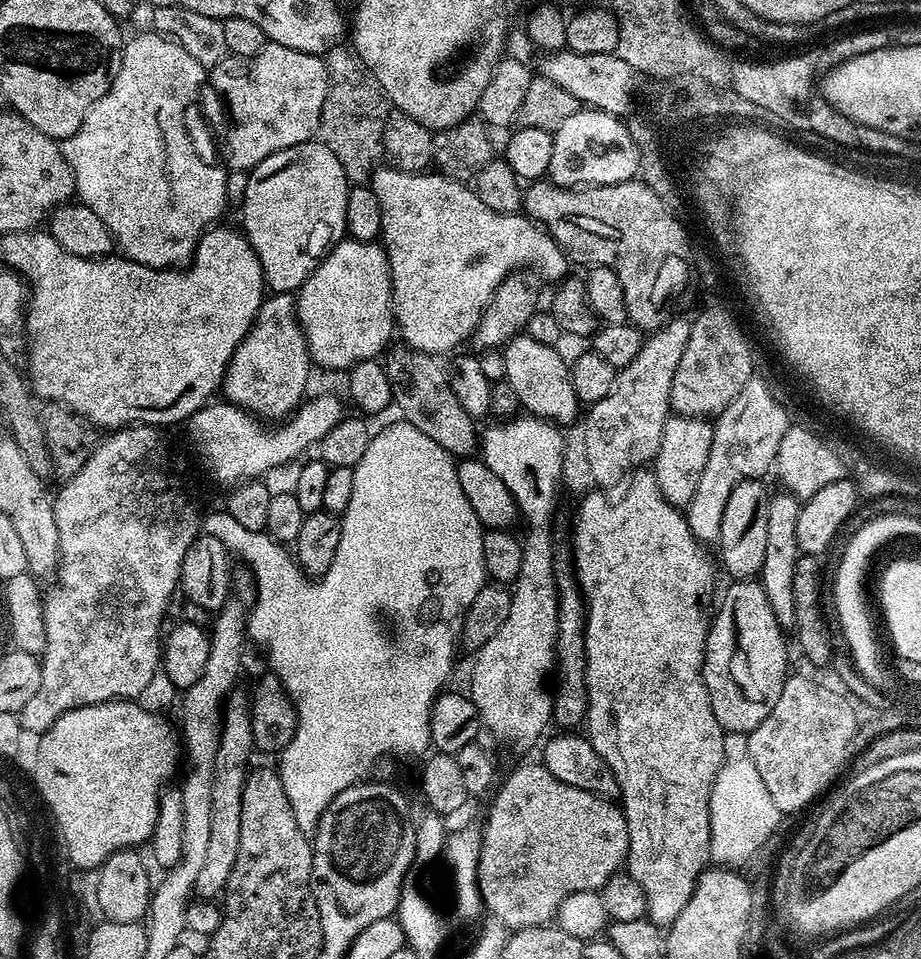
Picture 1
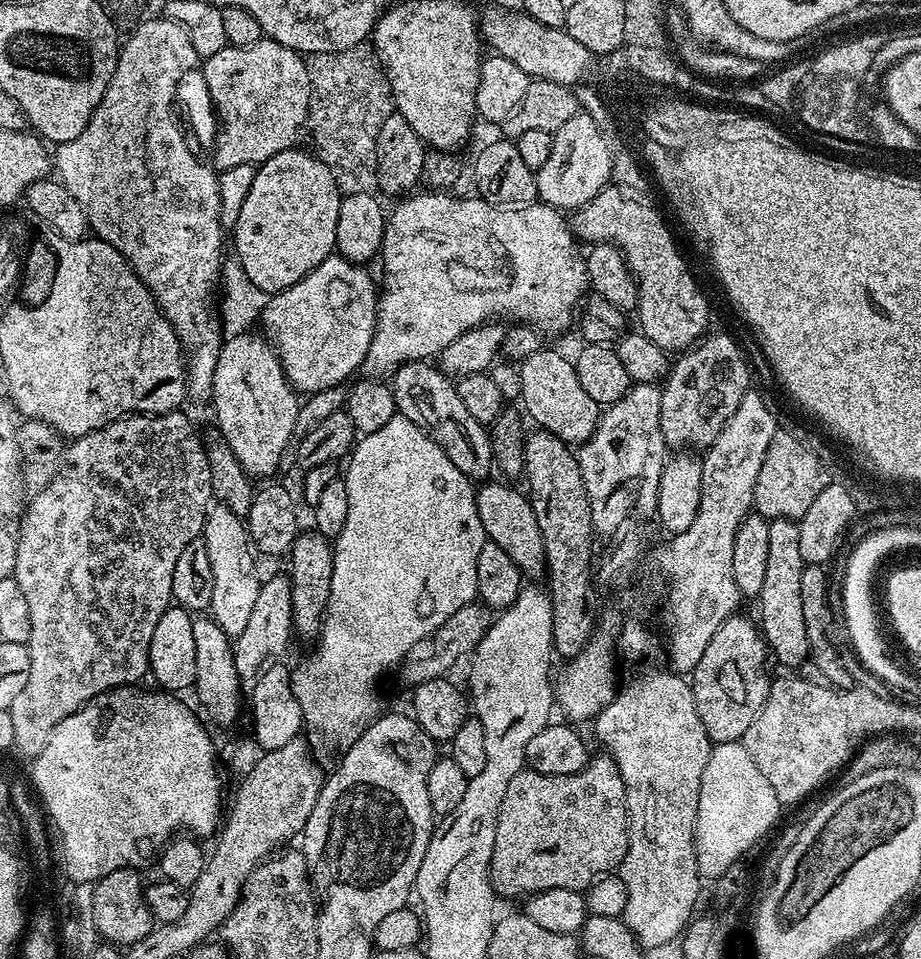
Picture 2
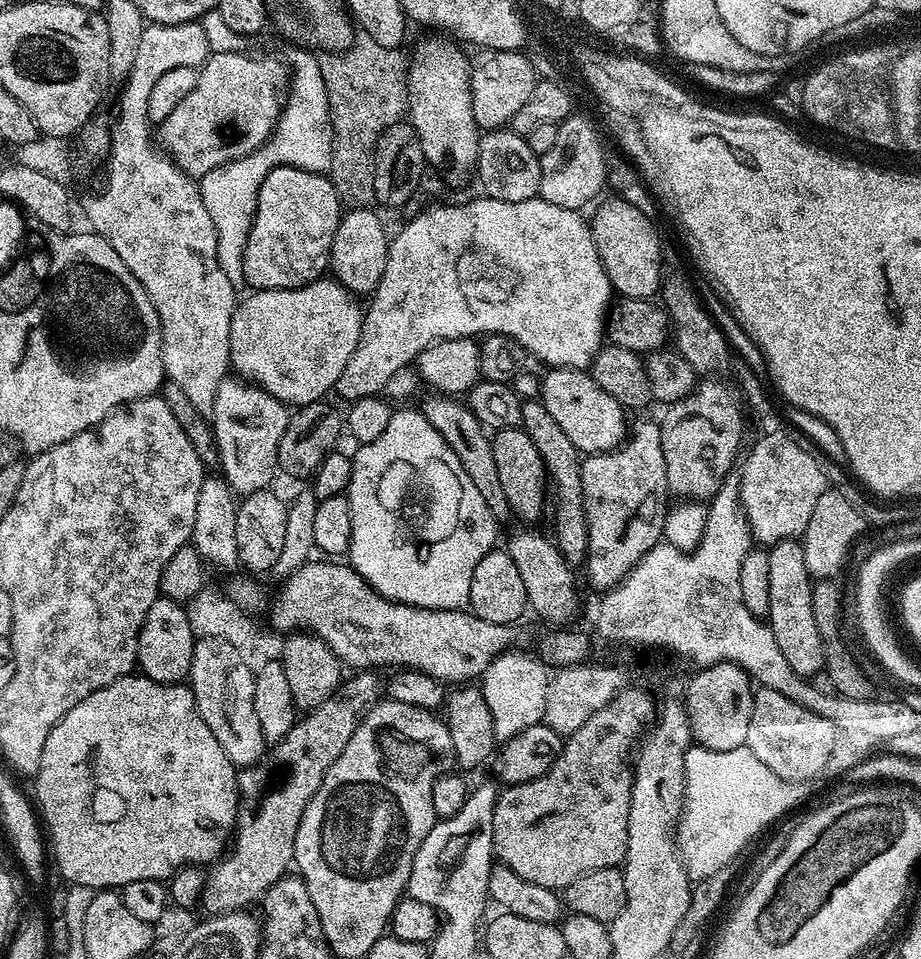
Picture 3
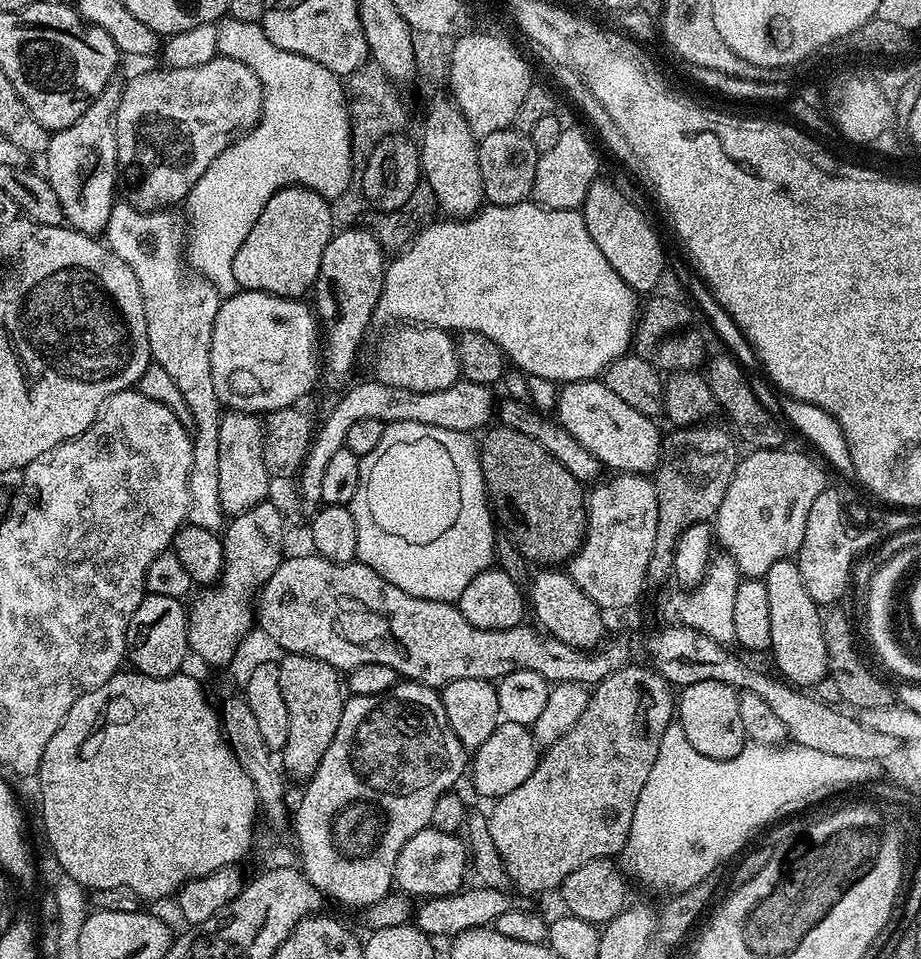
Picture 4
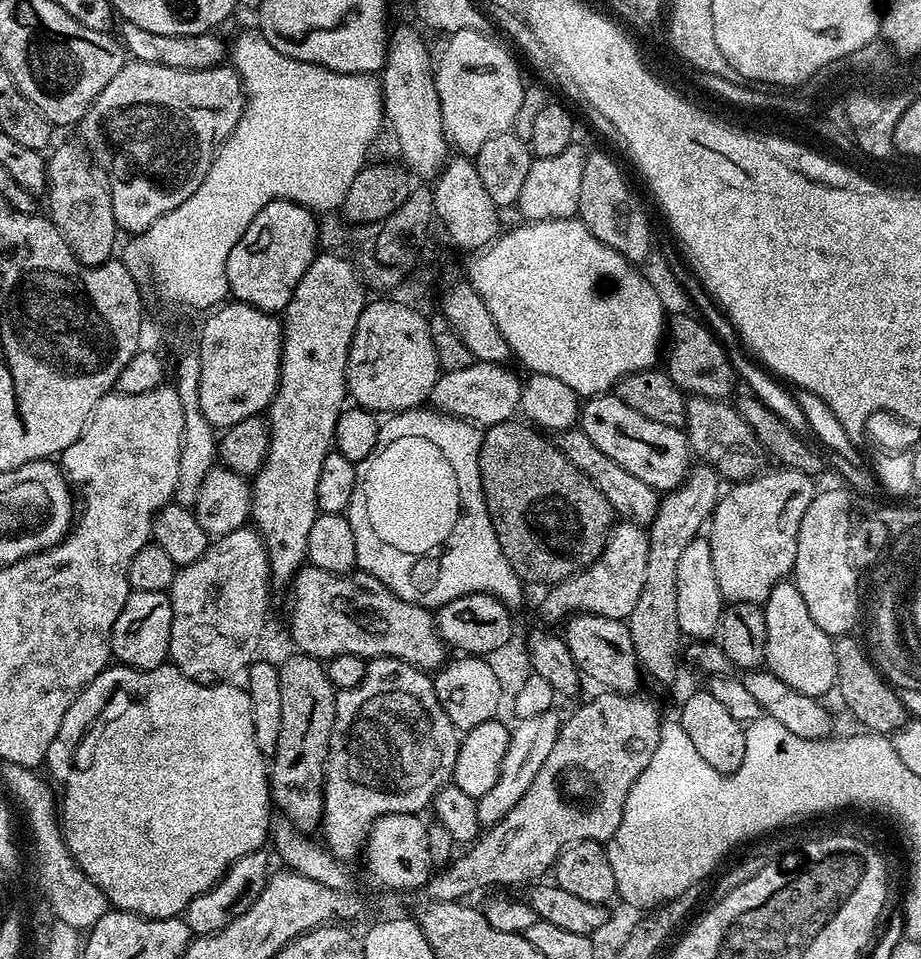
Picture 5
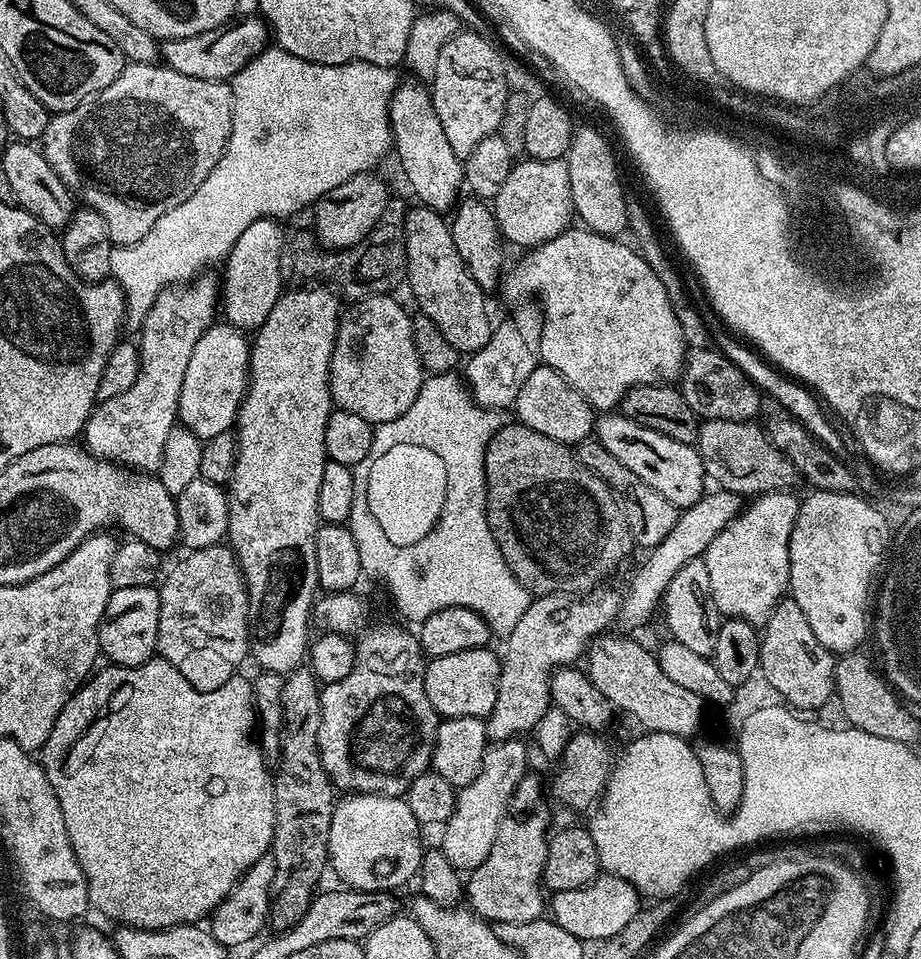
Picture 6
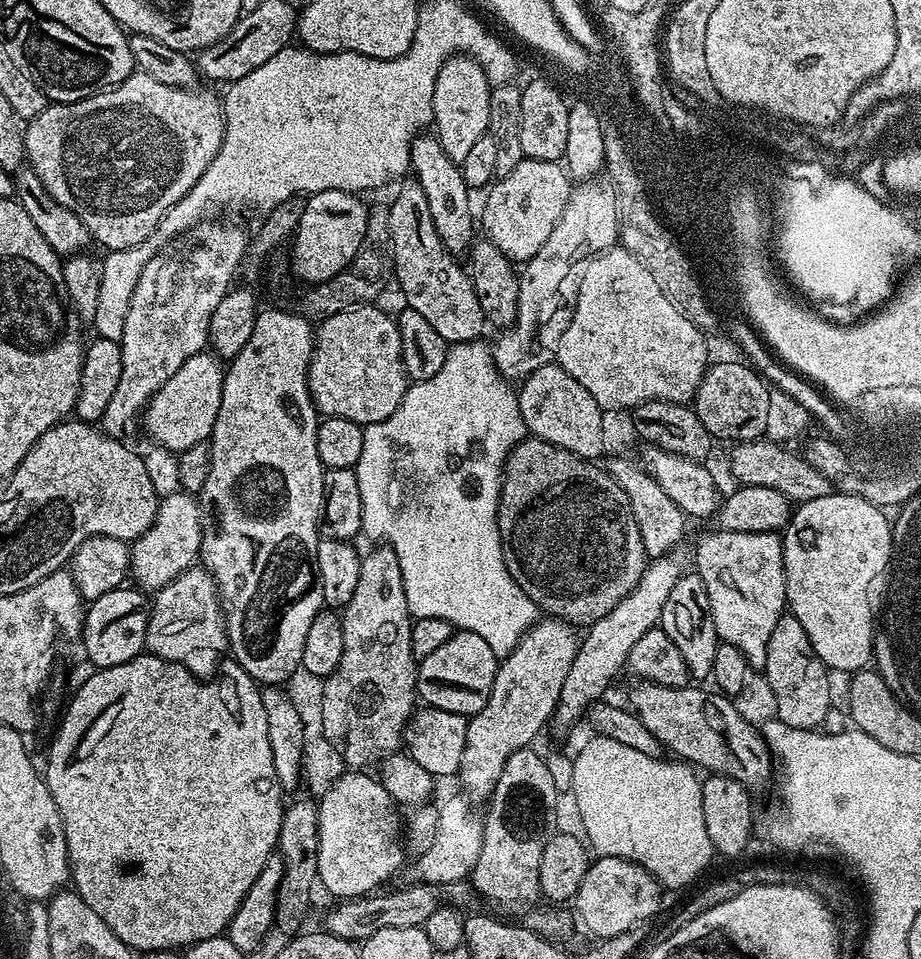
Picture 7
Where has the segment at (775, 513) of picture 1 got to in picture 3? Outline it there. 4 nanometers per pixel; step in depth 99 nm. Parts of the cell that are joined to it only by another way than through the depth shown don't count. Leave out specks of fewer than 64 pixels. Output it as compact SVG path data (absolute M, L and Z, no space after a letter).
M799 539L779 540L778 543L767 549L767 554L770 558L770 610L766 617L766 623L771 628L774 639L778 642L778 647L782 650L782 655L786 658L790 670L794 670L794 674L810 678L824 667L824 643L818 634L818 626L814 622L814 610L812 609L814 580L806 570L804 545Z

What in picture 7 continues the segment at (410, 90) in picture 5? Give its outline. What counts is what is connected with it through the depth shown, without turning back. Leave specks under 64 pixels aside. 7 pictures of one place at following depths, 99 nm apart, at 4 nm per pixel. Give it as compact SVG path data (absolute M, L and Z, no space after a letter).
M420 134L412 142L410 172L426 196L427 205L430 206L430 215L438 232L438 238L442 240L442 245L453 254L467 253L474 243L472 200L468 197L470 189L460 172L460 165L449 158L446 150L442 150L442 146L435 135Z

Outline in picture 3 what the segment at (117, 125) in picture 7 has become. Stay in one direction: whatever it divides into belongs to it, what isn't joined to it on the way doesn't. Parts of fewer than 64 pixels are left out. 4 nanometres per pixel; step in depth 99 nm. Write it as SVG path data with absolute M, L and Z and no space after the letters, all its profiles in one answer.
M247 51L212 52L199 69L196 85L173 106L172 113L161 122L160 128L158 124L158 140L164 151L193 178L202 177L229 160L249 156L272 139L272 131L282 111L282 89L289 83L290 72L283 59L248 55Z

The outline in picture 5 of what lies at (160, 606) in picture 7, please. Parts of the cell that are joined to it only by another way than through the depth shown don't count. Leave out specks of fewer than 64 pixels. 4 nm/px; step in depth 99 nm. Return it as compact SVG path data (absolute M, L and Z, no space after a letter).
M245 526L225 536L217 536L208 549L194 562L183 565L172 580L167 594L172 603L170 622L171 663L201 684L228 682L243 673L257 655L261 637L265 635L264 615L268 612L268 588L272 565L268 562L268 548L255 527Z

